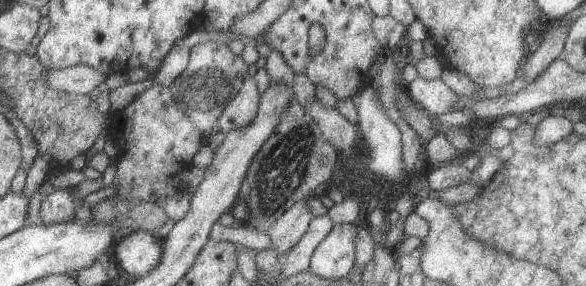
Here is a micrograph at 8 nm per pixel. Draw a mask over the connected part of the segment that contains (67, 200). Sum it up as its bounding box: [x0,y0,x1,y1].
[40,189,77,225]

